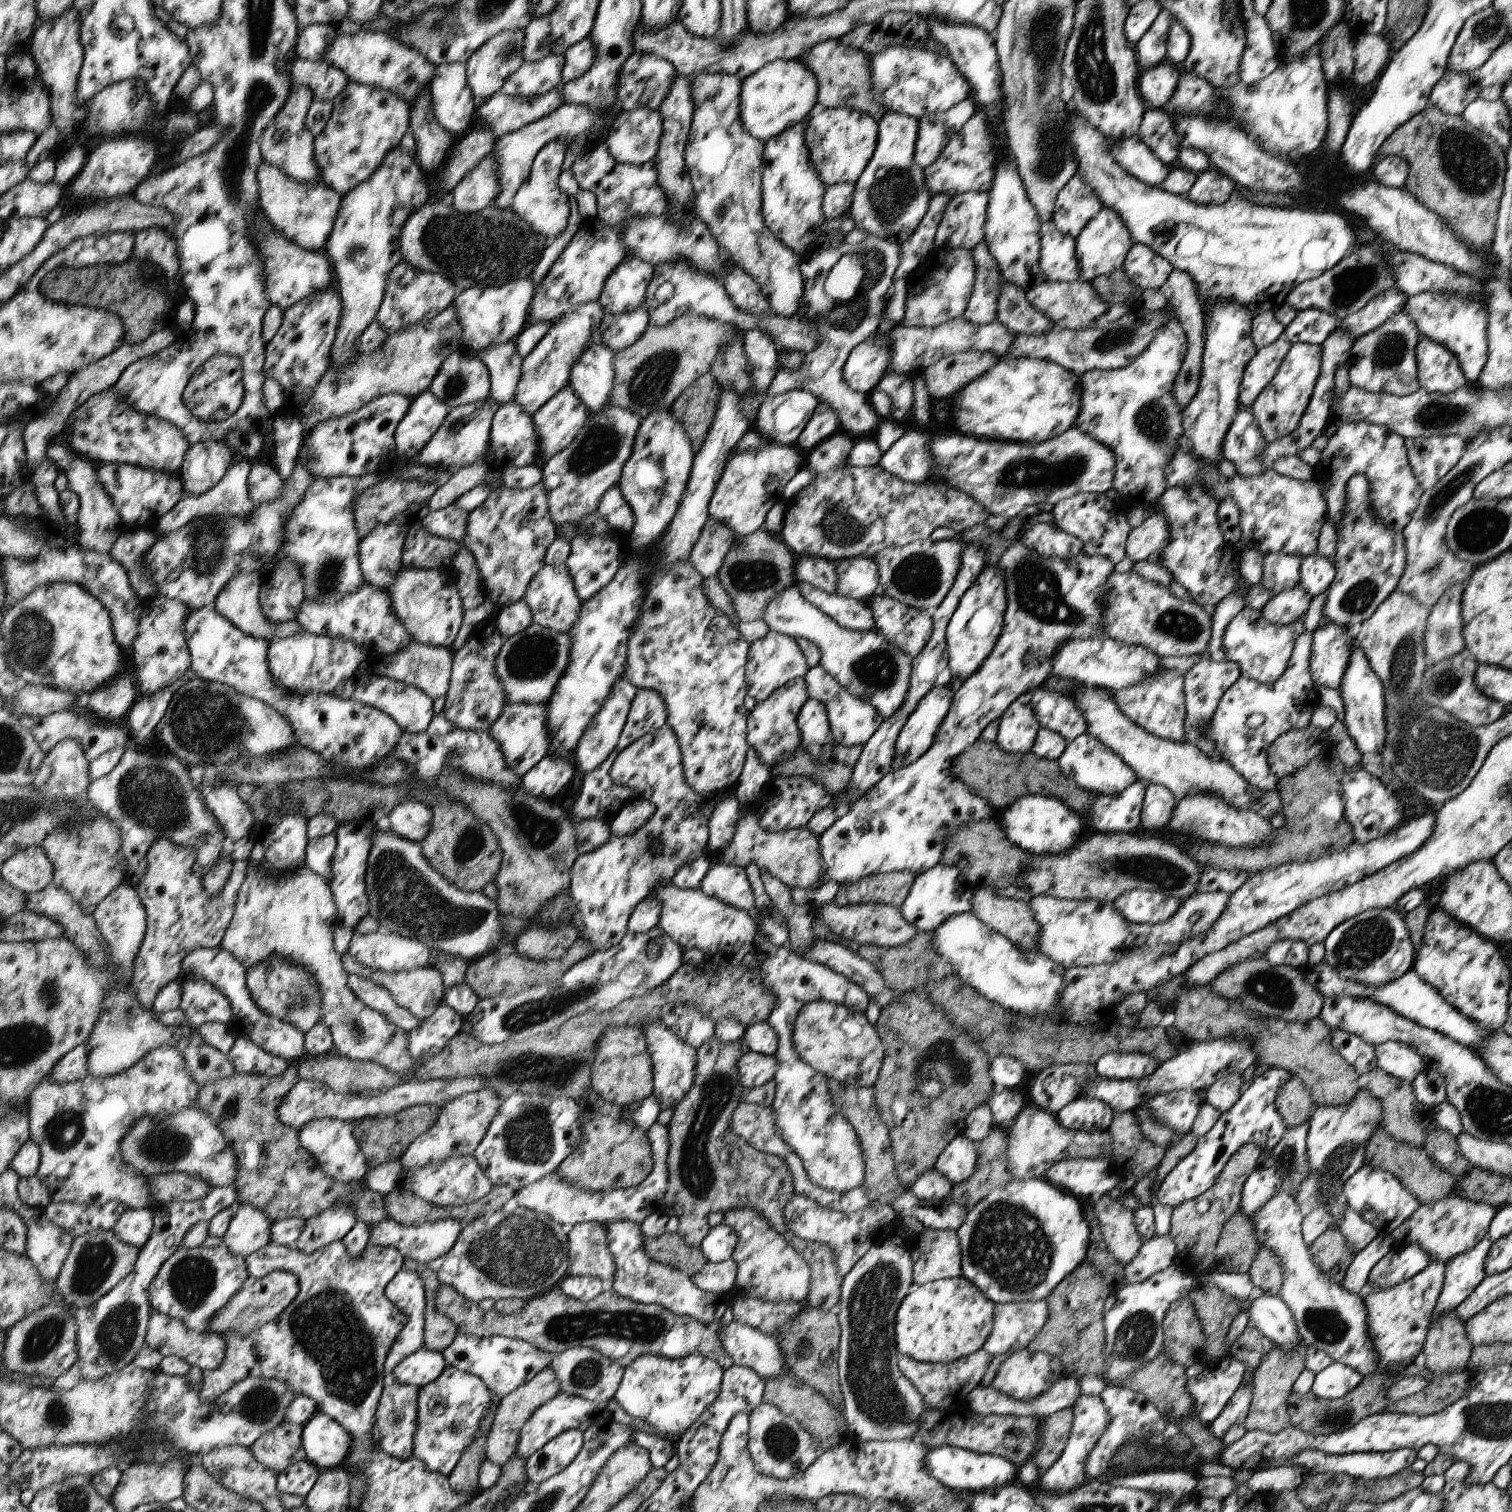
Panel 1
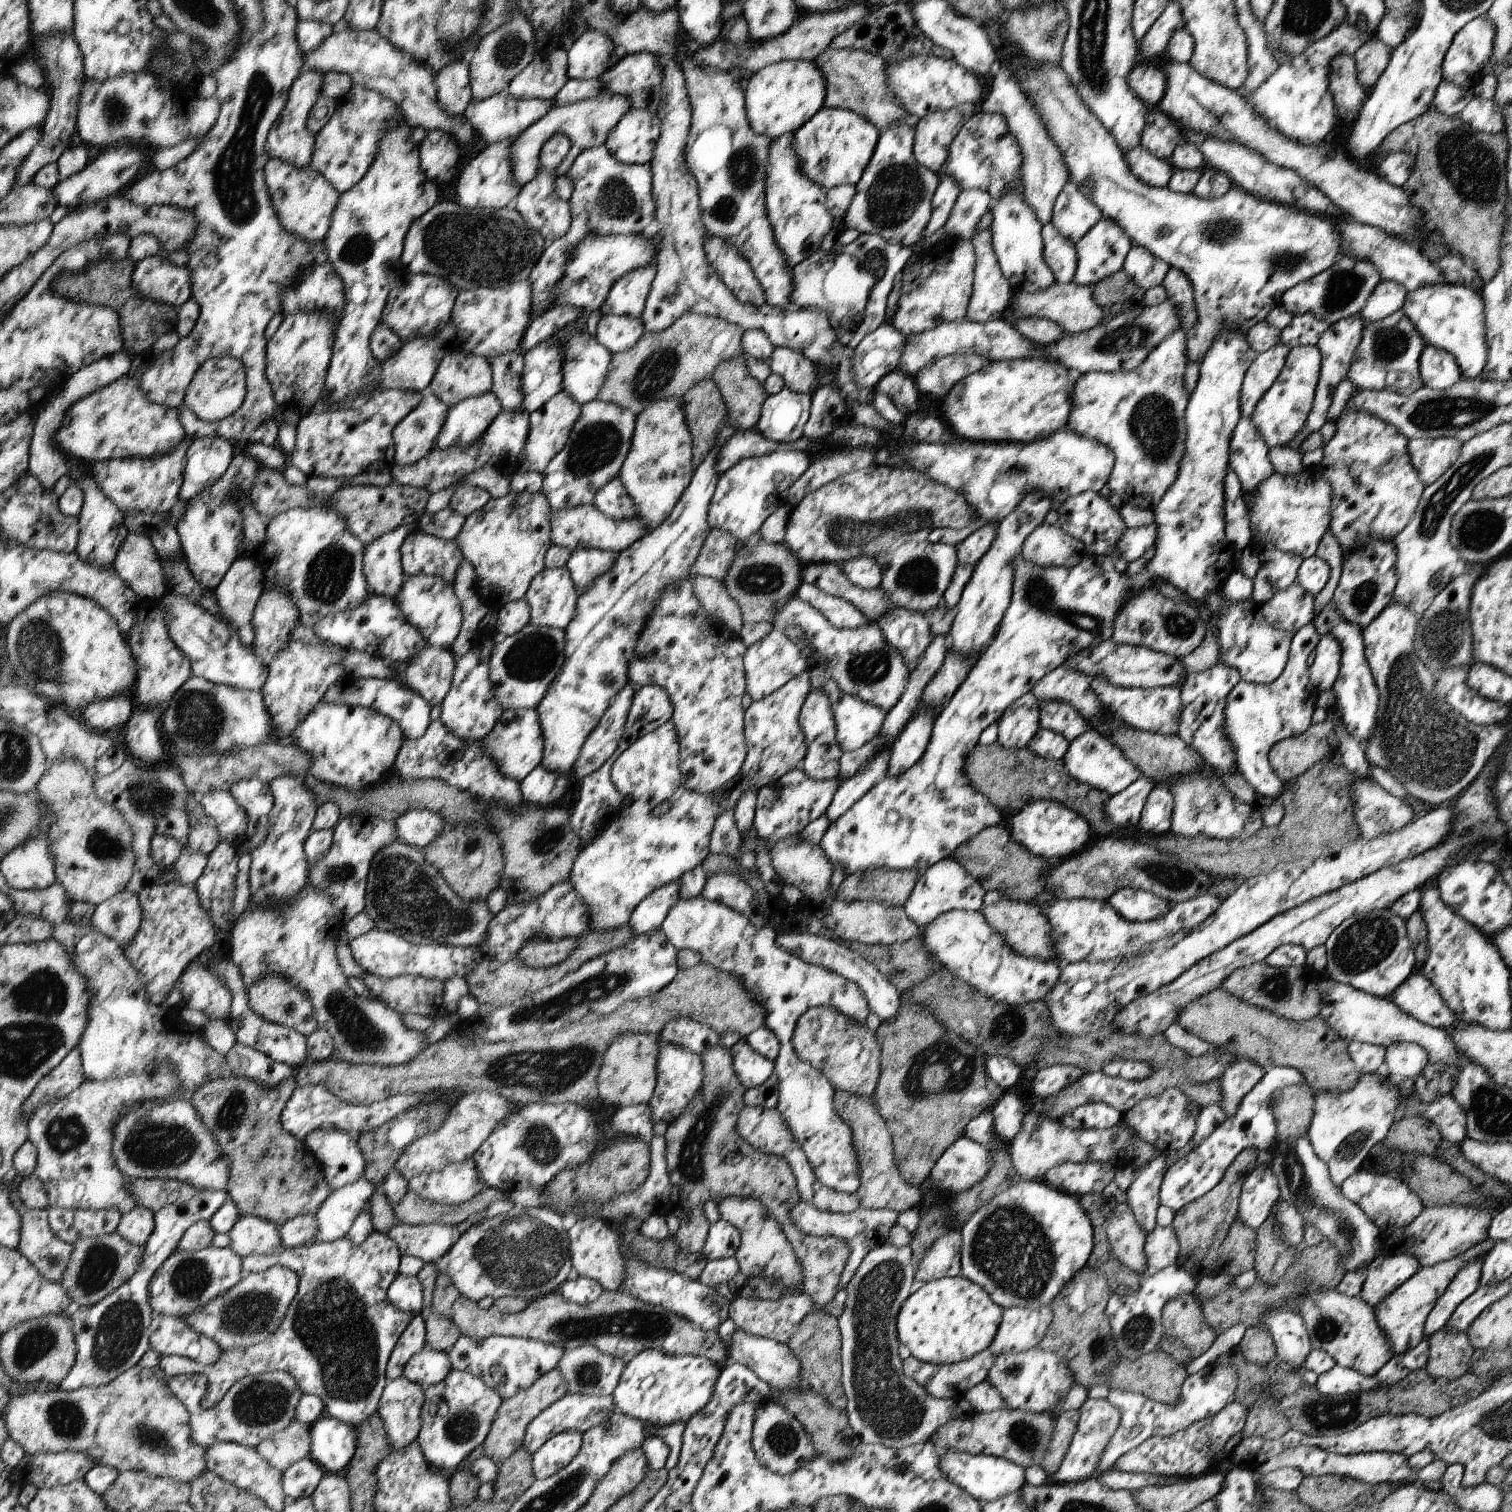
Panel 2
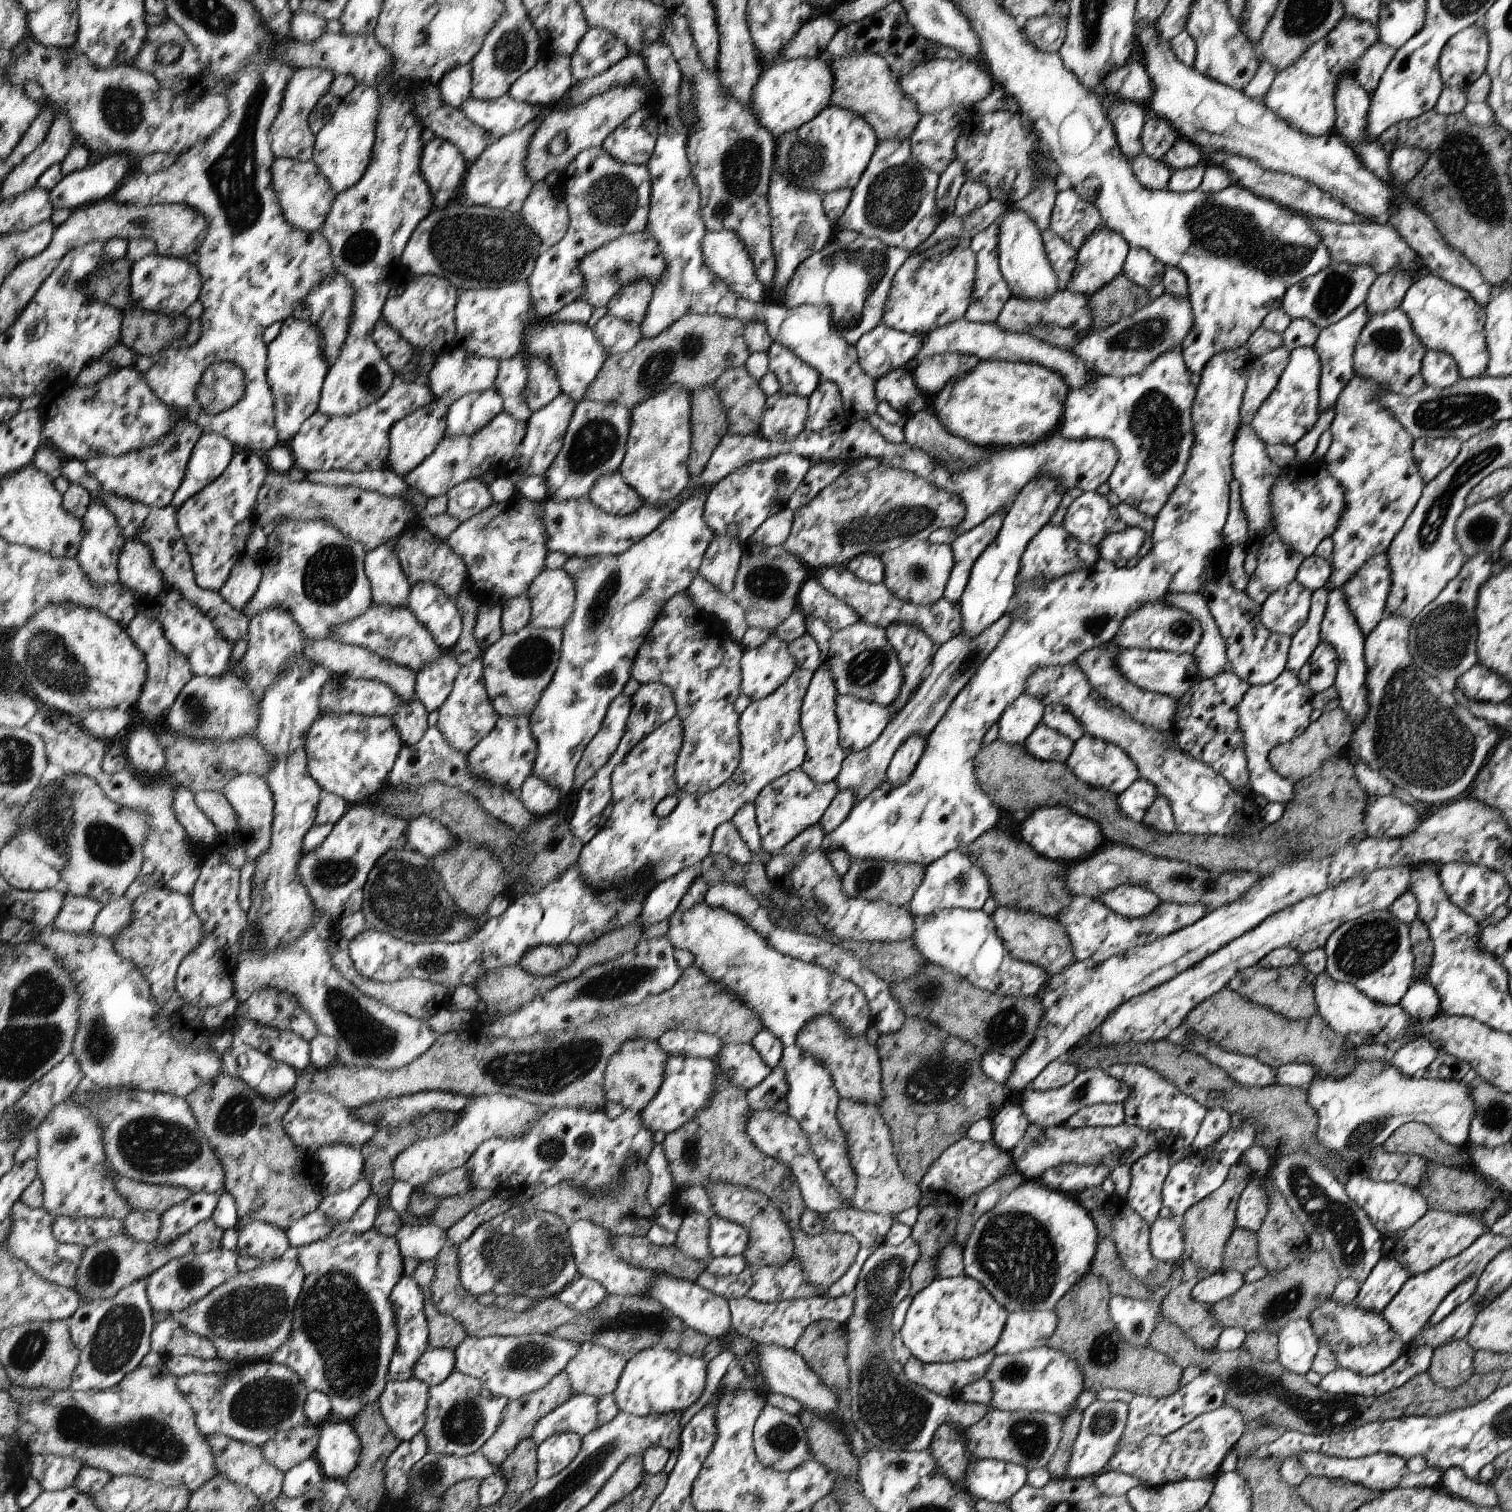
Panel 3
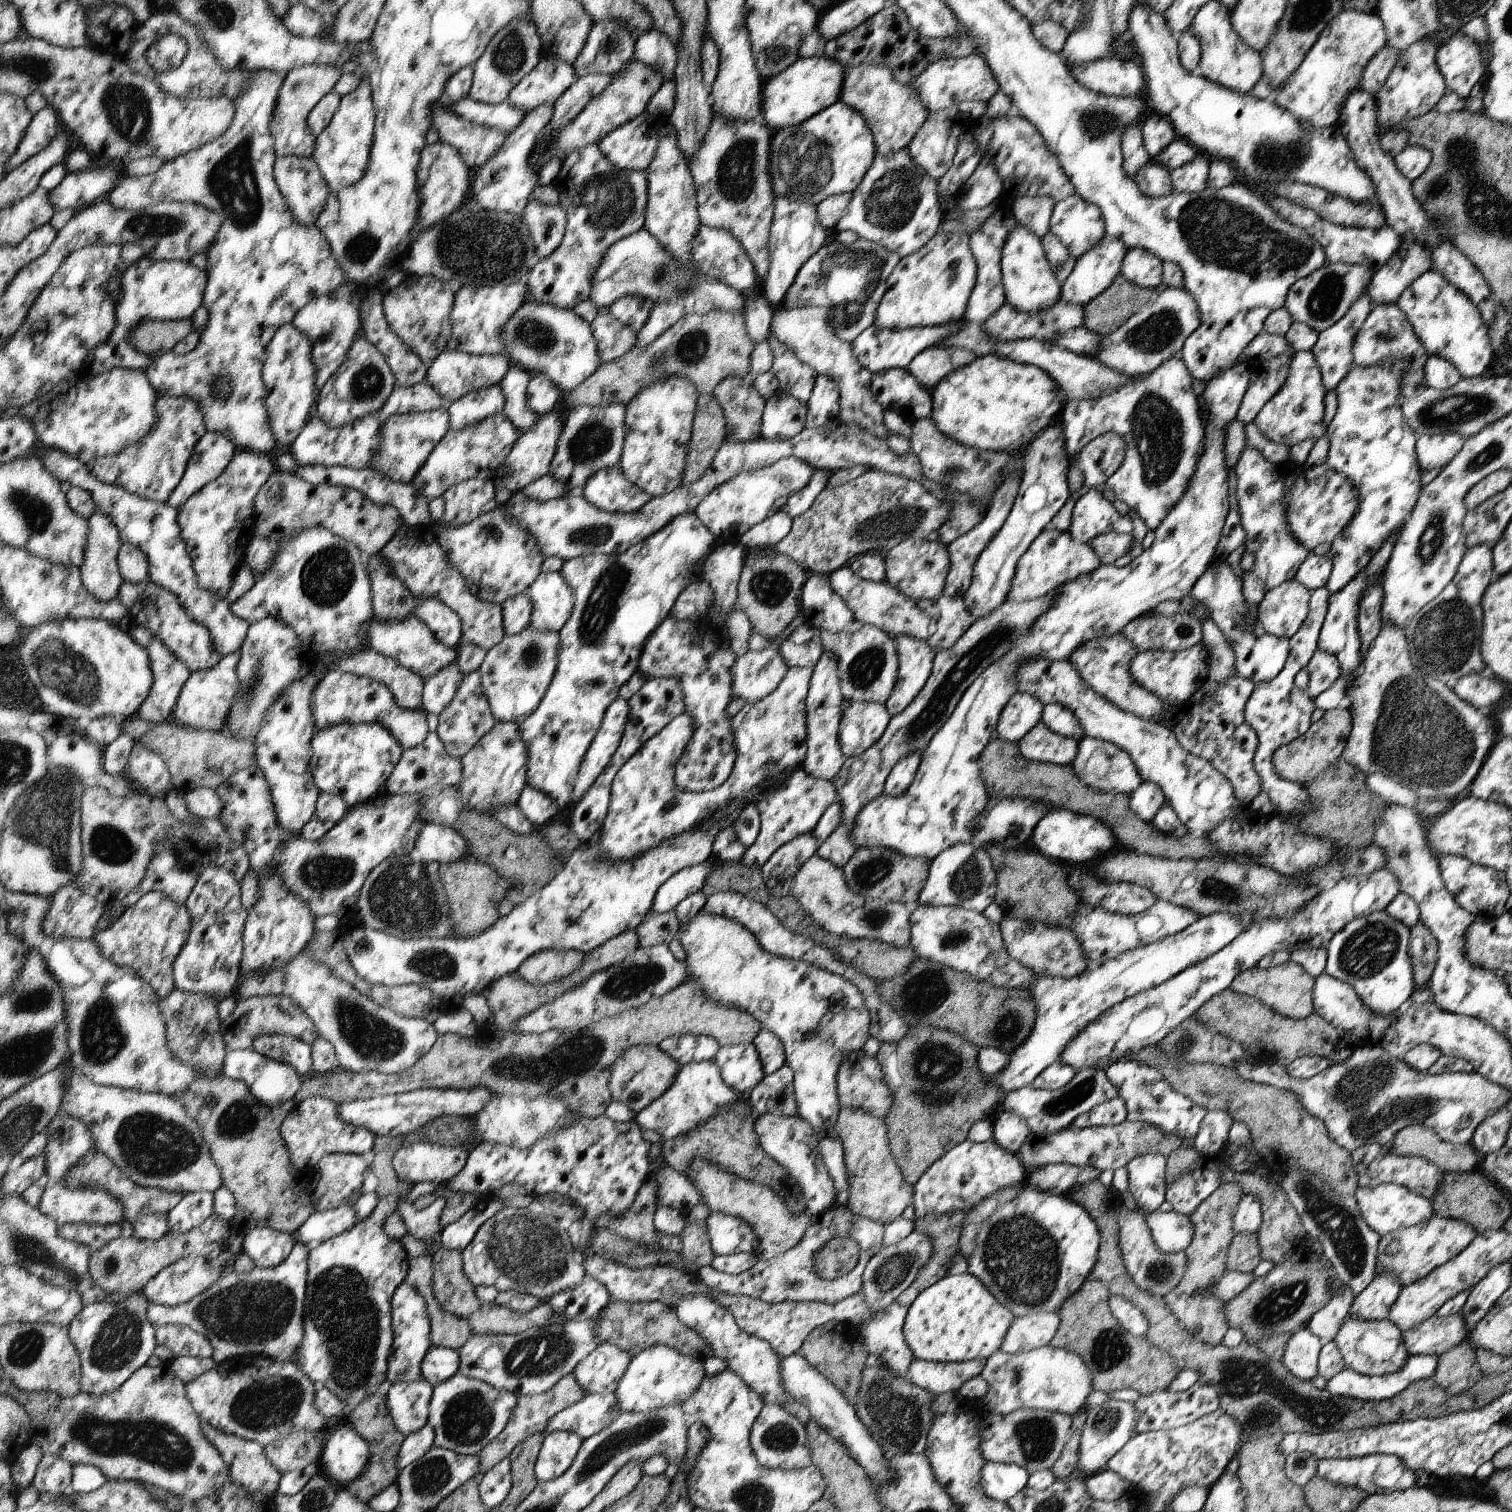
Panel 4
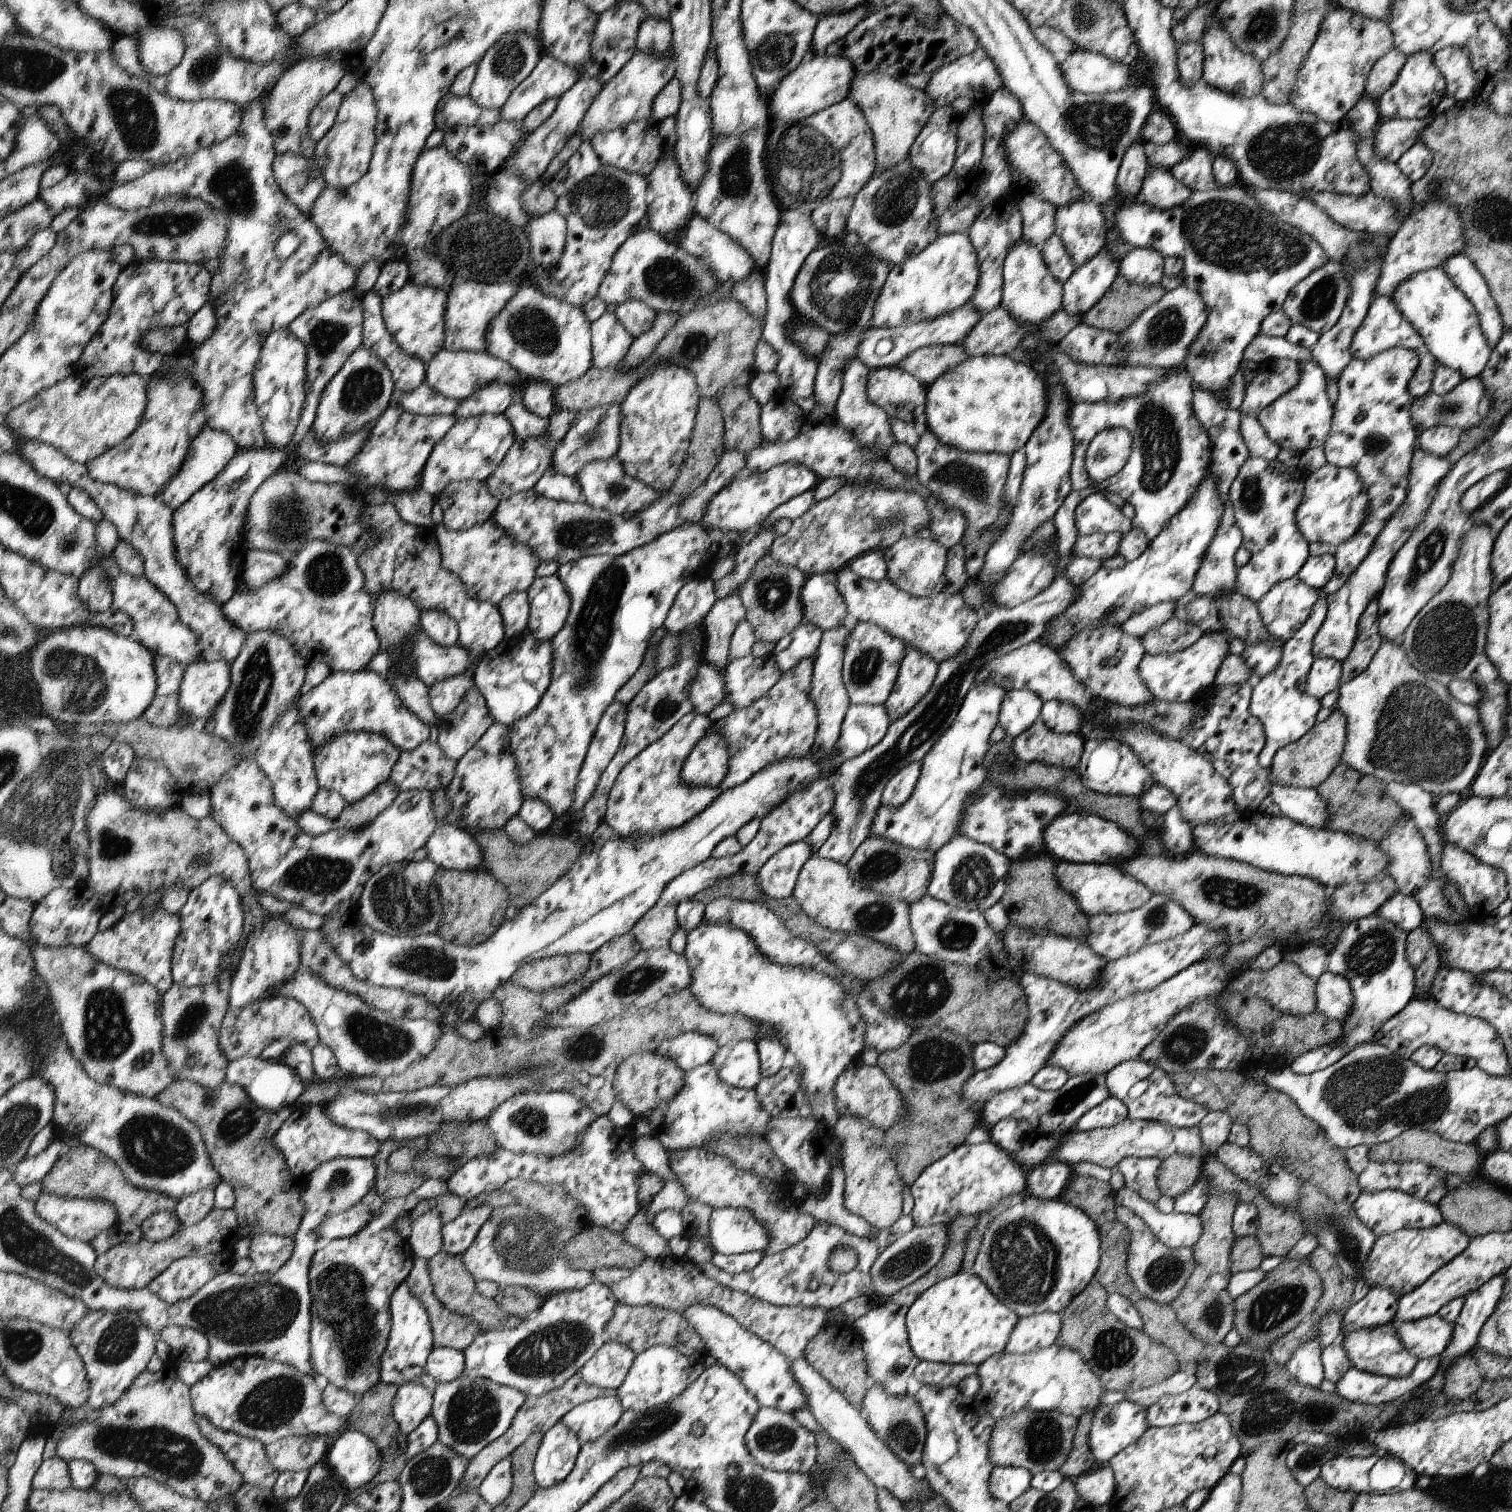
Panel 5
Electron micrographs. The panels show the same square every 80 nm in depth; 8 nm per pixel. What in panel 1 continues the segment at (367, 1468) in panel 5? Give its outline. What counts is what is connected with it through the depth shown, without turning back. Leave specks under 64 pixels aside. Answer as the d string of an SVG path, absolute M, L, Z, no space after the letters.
M316 1412L304 1425L307 1459L320 1470L344 1467L352 1444L349 1431L329 1414Z

